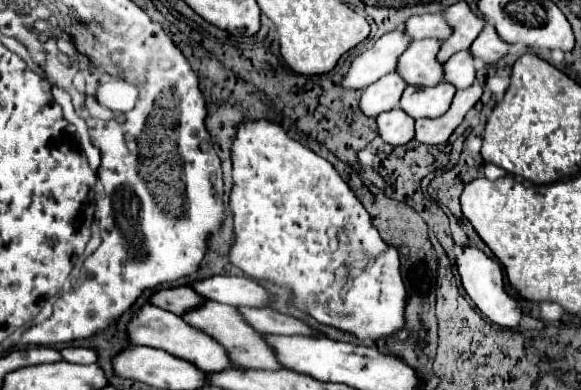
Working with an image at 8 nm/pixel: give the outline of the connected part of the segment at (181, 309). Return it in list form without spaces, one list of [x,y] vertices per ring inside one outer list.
[[[177,286],[177,288],[165,288],[151,296],[151,304],[169,310],[177,316],[185,316],[187,312],[199,308],[205,302],[203,296],[195,294],[191,286]]]

